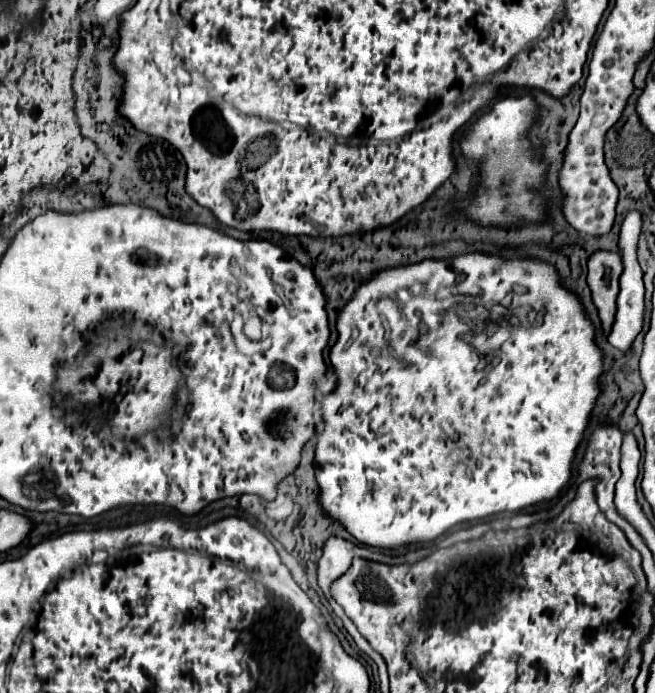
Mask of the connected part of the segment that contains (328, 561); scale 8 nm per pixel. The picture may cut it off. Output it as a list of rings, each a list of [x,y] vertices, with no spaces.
[[[331,536],[323,544],[323,556],[317,562],[317,582],[319,582],[321,592],[327,598],[331,598],[331,592],[329,592],[331,582],[335,578],[339,578],[351,566],[353,556],[361,556],[361,558],[367,558],[367,560],[379,560],[379,562],[387,562],[387,564],[401,562],[401,554],[389,556],[379,548],[353,544],[349,540],[339,538],[339,536]]]

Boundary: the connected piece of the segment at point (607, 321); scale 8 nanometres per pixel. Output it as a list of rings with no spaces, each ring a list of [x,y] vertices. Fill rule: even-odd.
[[[595,252],[589,258],[589,274],[587,284],[591,288],[591,300],[599,312],[601,330],[609,334],[615,310],[617,310],[617,294],[619,294],[619,276],[623,270],[621,256],[615,252]]]

